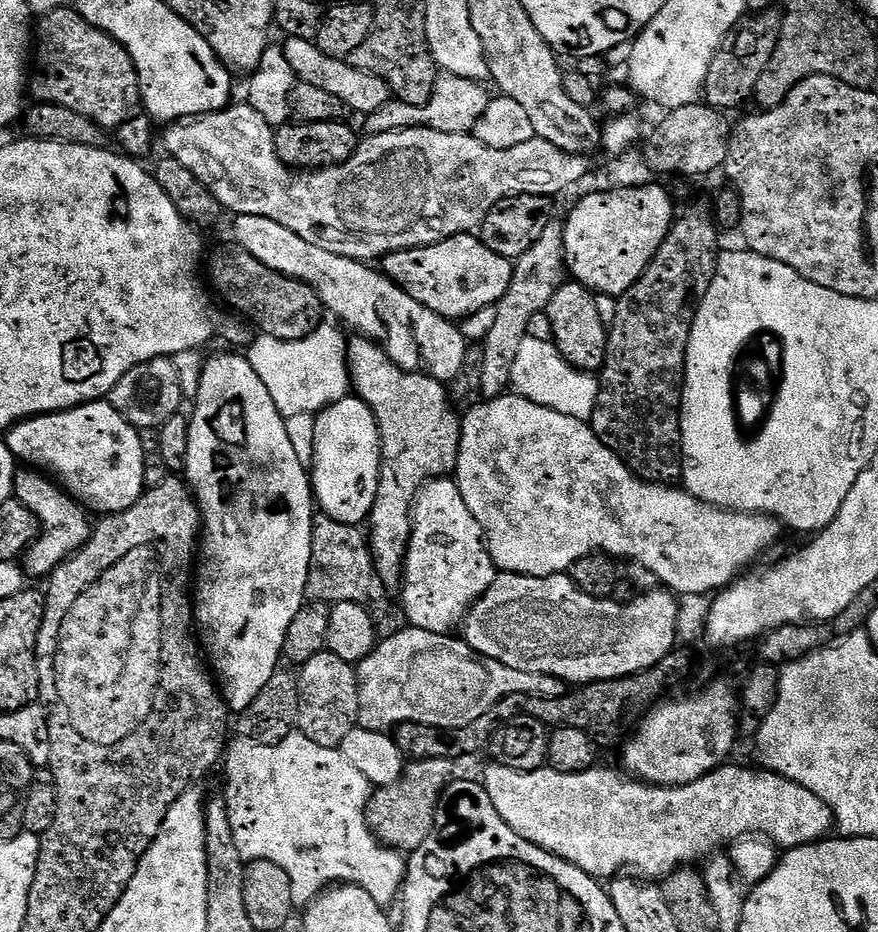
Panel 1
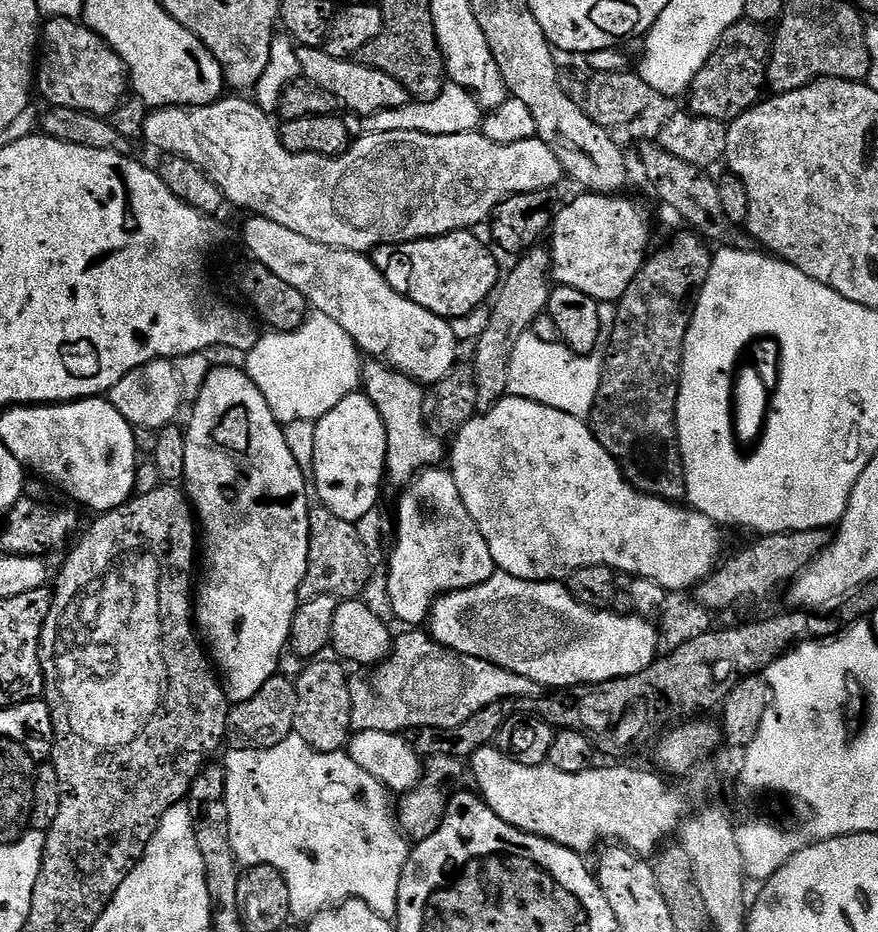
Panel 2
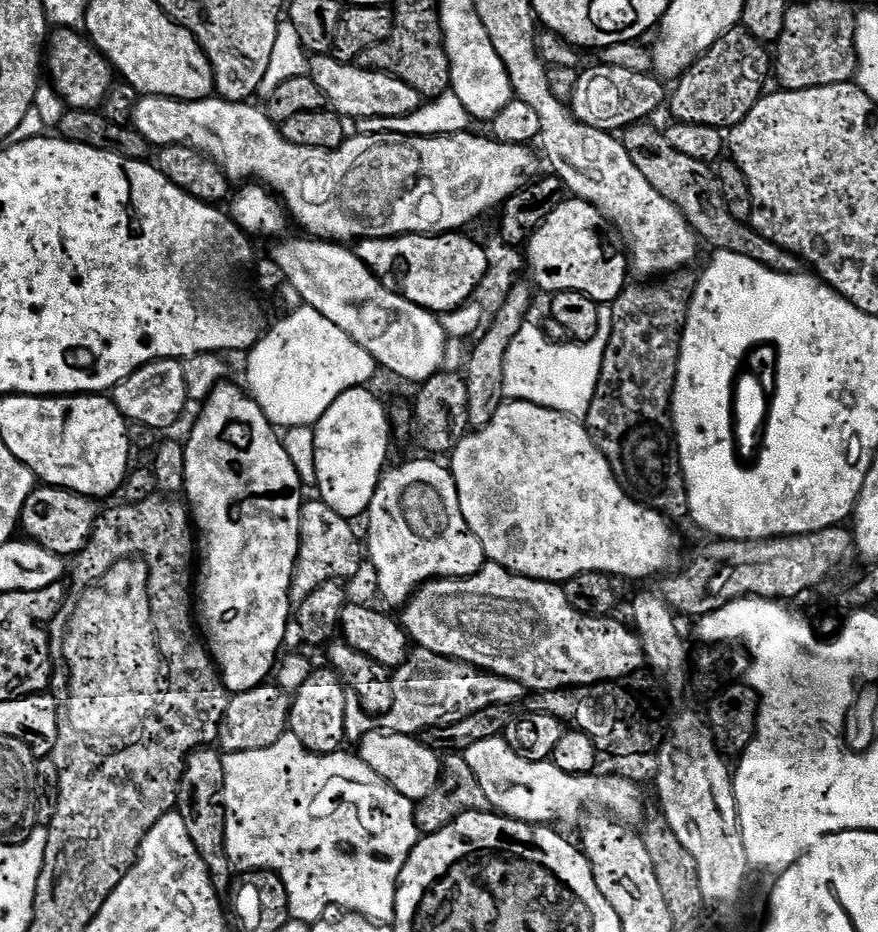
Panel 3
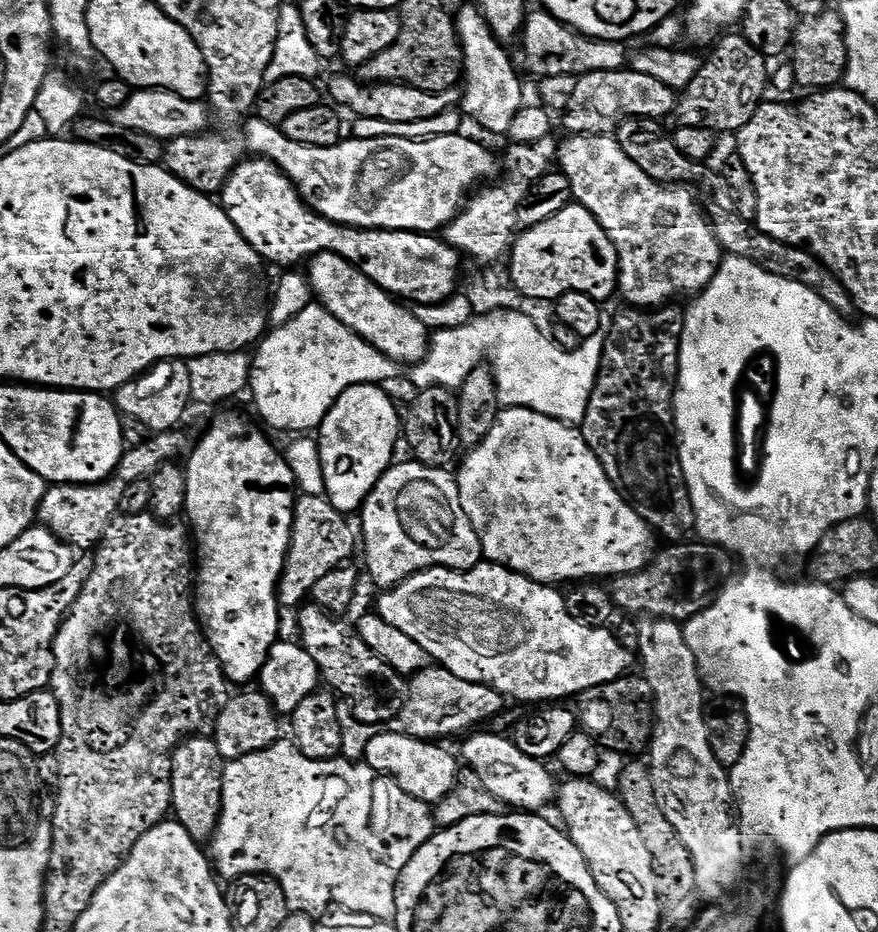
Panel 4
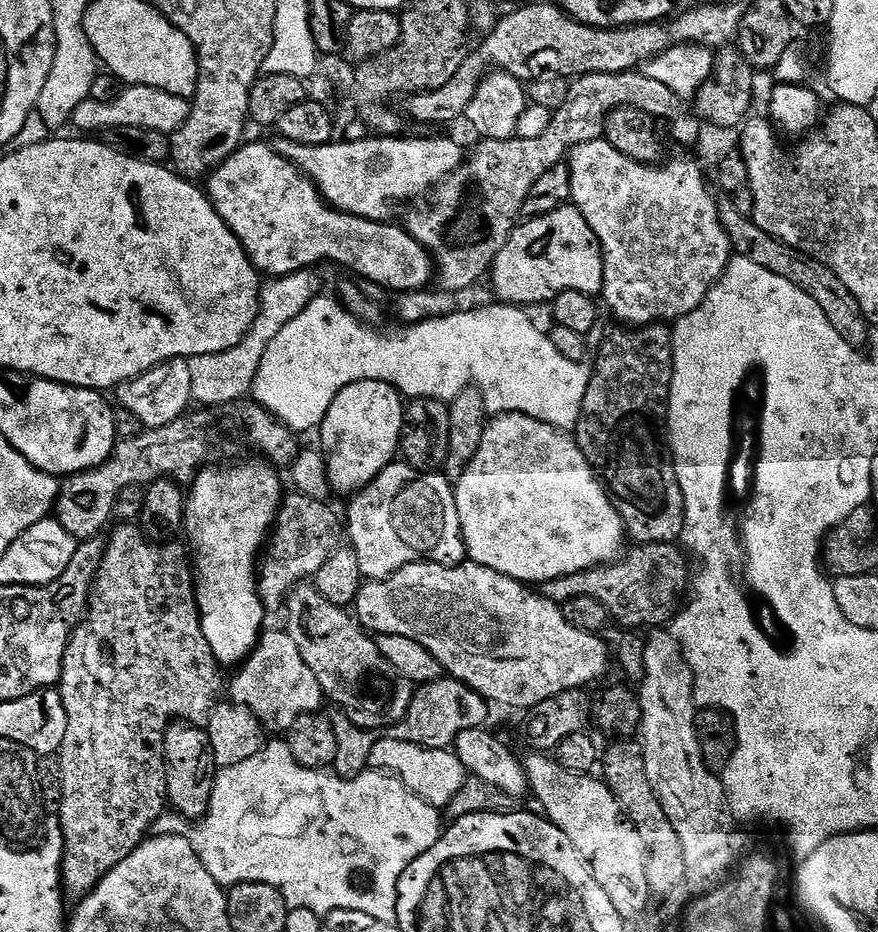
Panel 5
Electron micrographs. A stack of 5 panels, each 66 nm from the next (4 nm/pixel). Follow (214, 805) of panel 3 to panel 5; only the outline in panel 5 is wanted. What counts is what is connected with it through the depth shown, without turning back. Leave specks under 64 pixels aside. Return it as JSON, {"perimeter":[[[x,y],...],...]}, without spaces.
{"perimeter":[[[173,722],[168,725],[164,736],[169,803],[185,819],[203,819],[211,804],[218,771],[207,729],[187,722]]]}

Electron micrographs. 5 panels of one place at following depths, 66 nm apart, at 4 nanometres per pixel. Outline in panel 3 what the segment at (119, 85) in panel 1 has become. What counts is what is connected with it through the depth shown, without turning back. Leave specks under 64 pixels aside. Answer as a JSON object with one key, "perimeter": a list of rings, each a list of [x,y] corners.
{"perimeter":[[[57,27],[49,35],[46,41],[46,68],[52,71],[51,87],[63,98],[69,109],[99,109],[114,83],[111,62],[96,49],[87,35],[73,28]]]}

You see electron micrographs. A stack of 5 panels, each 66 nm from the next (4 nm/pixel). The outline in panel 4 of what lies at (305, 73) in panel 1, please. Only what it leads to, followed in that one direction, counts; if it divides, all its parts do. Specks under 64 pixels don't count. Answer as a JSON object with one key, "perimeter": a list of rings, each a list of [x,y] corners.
{"perimeter":[[[352,76],[334,77],[328,84],[328,92],[332,95],[333,105],[341,109],[349,108],[353,117],[362,119],[381,119],[382,122],[394,123],[422,122],[423,119],[432,119],[443,112],[453,111],[462,100],[459,87],[427,92],[409,84],[370,84]]]}

